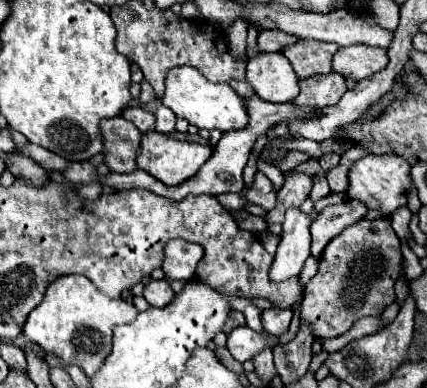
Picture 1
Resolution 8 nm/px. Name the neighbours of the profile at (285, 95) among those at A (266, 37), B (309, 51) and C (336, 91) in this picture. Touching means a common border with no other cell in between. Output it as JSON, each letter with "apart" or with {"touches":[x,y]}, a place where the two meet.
{"A":{"touches":[271,51]},"B":{"touches":[291,65]},"C":{"touches":[298,91]}}

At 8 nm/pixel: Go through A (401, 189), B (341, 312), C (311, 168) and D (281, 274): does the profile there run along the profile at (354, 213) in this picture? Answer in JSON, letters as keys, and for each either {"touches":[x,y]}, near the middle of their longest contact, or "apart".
{"A":{"touches":[359,201]},"B":{"touches":[336,236]},"C":"apart","D":{"touches":[311,238]}}

